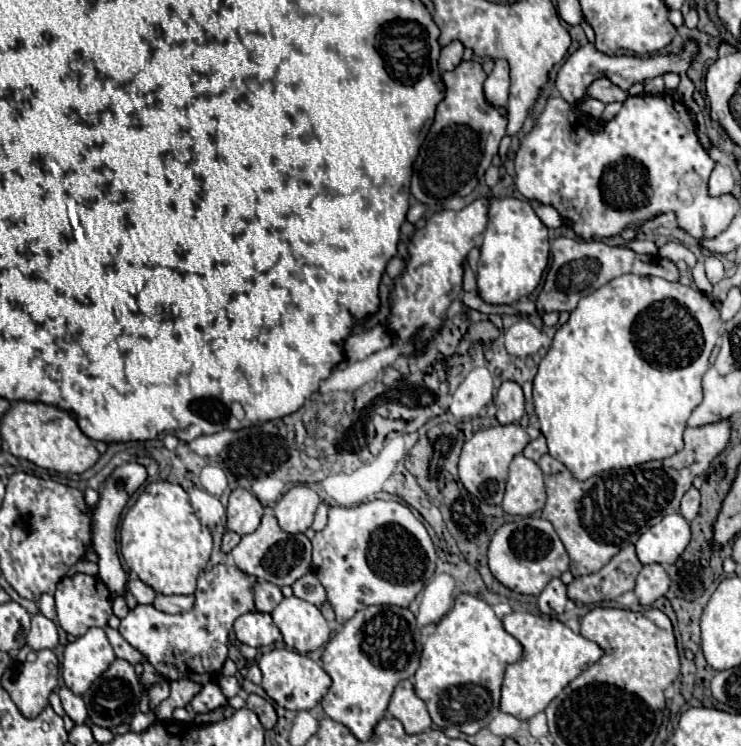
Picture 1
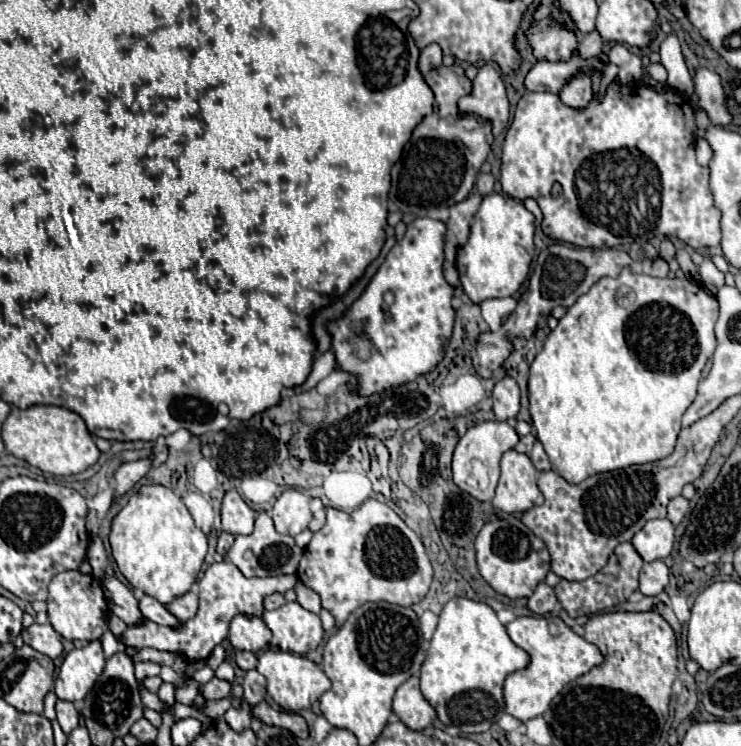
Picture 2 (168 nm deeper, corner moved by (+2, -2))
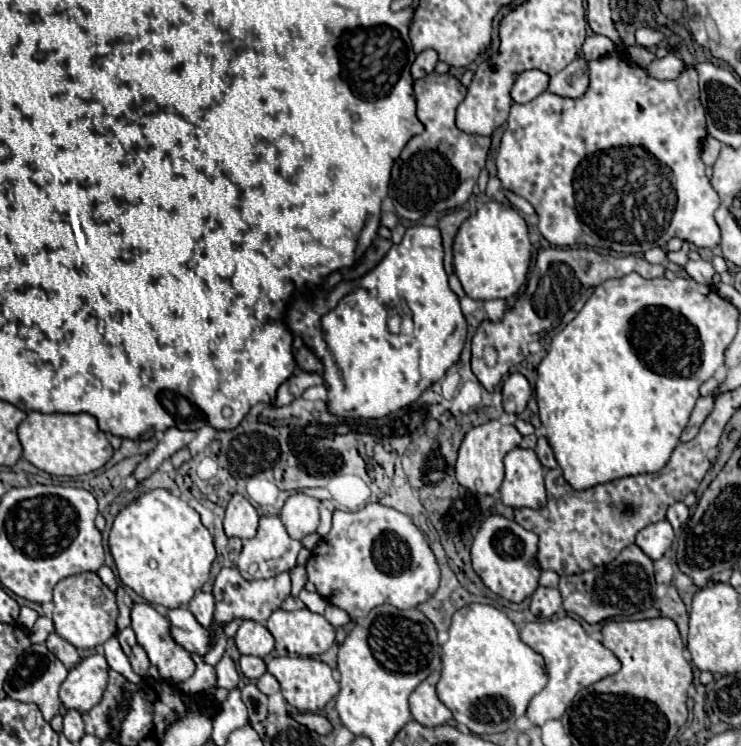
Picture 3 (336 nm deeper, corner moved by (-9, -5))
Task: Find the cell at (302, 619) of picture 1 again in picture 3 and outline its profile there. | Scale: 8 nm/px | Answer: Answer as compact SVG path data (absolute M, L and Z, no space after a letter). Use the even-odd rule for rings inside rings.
M308 608L300 612L274 610L266 620L266 628L274 640L286 644L290 654L298 656L320 656L334 644L334 626Z

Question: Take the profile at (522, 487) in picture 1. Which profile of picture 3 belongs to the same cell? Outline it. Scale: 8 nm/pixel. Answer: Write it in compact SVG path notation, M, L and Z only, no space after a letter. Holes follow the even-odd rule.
M514 448L504 458L506 476L500 486L500 500L512 508L542 508L546 504L544 466L534 450Z

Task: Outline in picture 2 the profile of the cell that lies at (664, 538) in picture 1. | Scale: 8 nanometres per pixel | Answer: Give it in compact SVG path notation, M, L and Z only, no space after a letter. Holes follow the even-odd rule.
M669 519L647 521L645 527L633 537L631 543L637 549L637 553L643 557L643 561L647 561L647 563L665 559L673 551L675 527Z

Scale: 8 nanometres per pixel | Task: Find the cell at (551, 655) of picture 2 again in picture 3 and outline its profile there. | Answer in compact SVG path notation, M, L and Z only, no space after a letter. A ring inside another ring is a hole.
M570 616L552 618L552 620L544 620L544 622L530 622L520 630L520 638L532 650L542 654L542 658L546 662L546 672L548 672L546 688L532 698L528 712L526 712L526 716L536 726L542 726L544 722L548 722L552 718L560 718L564 714L564 710L568 708L568 704L572 702L572 698L582 688L596 684L598 680L612 676L620 670L620 660L608 648L604 648L604 644L590 638L586 634L586 630L580 626L580 622L576 622Z

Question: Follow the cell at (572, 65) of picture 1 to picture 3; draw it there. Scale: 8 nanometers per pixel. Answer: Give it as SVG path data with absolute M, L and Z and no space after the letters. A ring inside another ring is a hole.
M528 70L518 74L512 90L510 90L510 98L514 104L526 104L530 100L534 100L538 94L542 94L548 86L548 76L540 70Z

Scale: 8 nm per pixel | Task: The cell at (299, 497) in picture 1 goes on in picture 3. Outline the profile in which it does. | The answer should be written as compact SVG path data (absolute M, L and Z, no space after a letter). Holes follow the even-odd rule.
M302 492L292 494L280 512L280 520L286 528L286 532L296 540L302 540L308 534L316 532L318 506L320 506L320 500L316 500L316 498L310 498Z

